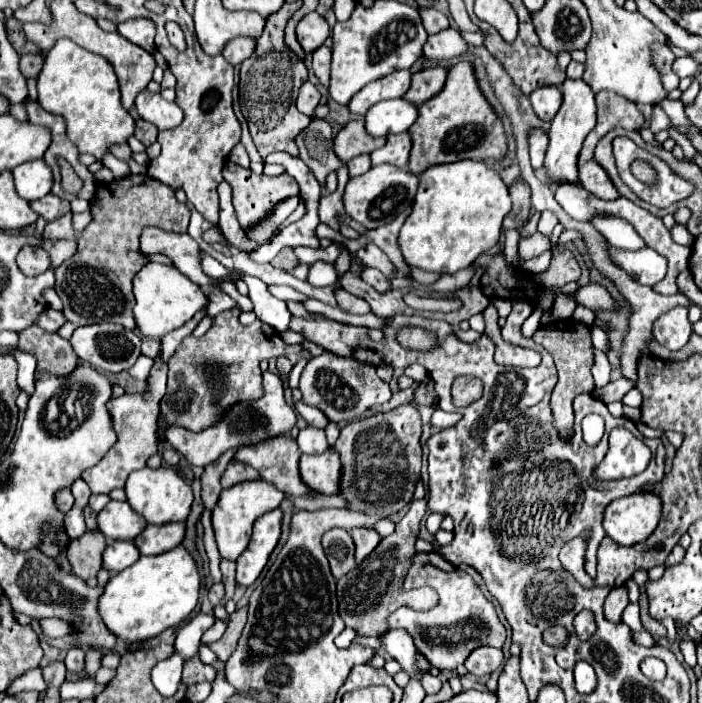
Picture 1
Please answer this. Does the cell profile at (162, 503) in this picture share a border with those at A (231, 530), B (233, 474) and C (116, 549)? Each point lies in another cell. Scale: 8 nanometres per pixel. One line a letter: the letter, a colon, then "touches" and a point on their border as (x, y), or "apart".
A: apart
B: apart
C: apart

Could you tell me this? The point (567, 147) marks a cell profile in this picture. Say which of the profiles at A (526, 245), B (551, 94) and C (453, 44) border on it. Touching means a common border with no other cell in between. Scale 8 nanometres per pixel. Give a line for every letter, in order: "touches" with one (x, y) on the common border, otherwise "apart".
A: apart
B: touches (560, 105)
C: apart

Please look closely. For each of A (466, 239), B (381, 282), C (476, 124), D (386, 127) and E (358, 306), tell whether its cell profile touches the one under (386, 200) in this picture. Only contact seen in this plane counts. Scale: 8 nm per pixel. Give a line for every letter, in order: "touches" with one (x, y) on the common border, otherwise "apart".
A: touches (416, 192)
B: apart
C: touches (412, 171)
D: apart
E: apart

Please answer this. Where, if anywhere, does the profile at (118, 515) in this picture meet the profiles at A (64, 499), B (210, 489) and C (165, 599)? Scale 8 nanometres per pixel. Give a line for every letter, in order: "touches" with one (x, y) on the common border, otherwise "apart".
A: apart
B: apart
C: apart

